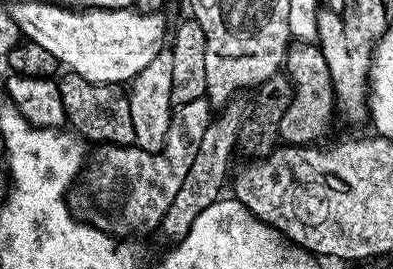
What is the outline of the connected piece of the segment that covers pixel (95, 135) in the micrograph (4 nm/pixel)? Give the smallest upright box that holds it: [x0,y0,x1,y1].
[58,72,135,146]

